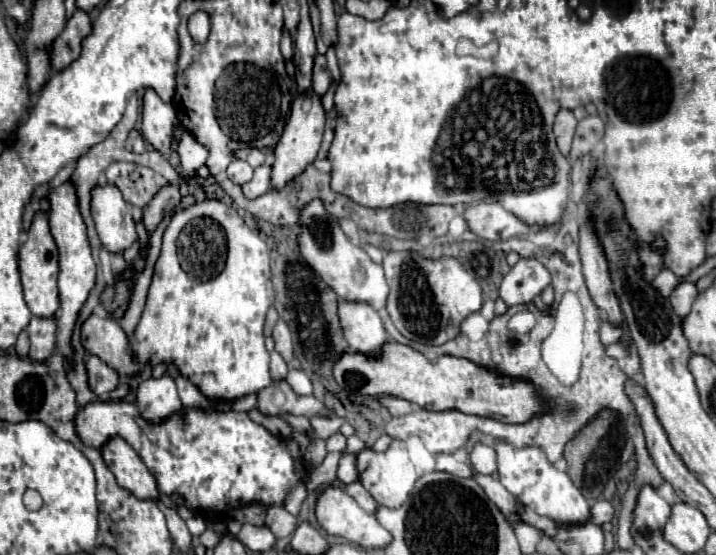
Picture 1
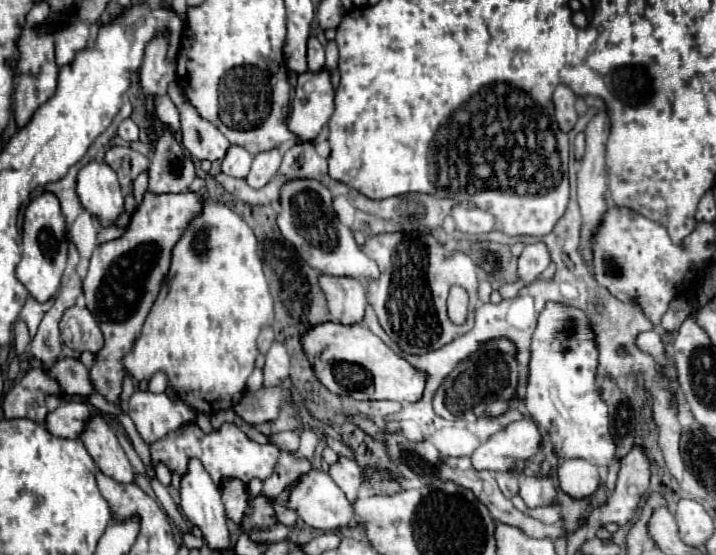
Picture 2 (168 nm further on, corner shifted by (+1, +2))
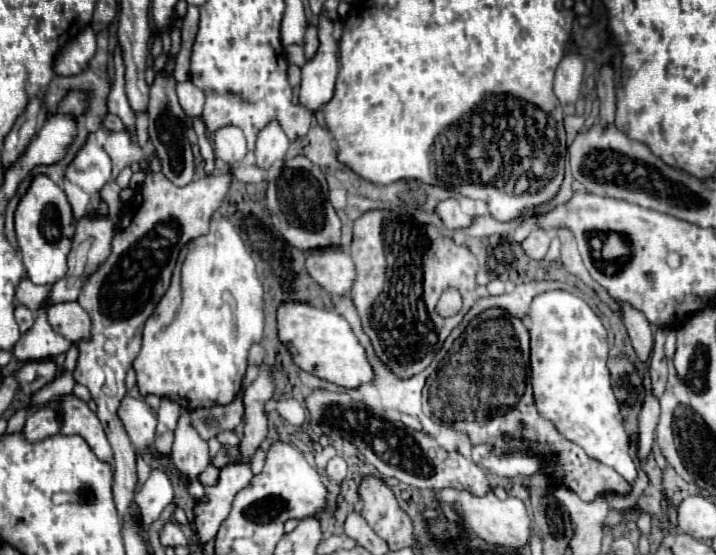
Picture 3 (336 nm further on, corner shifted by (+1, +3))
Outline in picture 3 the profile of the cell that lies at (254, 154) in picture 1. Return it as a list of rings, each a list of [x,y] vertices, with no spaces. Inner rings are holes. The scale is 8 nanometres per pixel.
[[[182,82],[182,84],[176,84],[176,94],[182,110],[186,110],[190,118],[202,118],[202,108],[206,100],[202,90],[198,90],[192,82]]]

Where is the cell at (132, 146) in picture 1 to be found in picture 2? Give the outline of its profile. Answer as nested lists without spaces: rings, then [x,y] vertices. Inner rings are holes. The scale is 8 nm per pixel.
[[[124,119],[120,125],[118,125],[118,135],[124,139],[124,141],[136,141],[138,139],[138,127],[132,119]]]

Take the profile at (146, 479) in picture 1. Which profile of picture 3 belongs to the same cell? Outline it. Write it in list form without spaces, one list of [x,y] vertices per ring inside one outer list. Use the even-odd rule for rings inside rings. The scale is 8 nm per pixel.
[[[66,396],[62,398],[62,434],[78,434],[82,436],[92,452],[106,464],[112,464],[114,454],[112,446],[106,438],[106,432],[96,416],[88,408],[88,404],[76,396]]]

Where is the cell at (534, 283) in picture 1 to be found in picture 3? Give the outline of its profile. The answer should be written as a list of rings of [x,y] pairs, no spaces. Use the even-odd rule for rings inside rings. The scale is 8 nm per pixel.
[[[532,230],[530,236],[522,242],[522,248],[524,252],[532,258],[532,260],[542,260],[544,254],[548,252],[548,246],[550,246],[550,234],[544,232],[544,230]]]

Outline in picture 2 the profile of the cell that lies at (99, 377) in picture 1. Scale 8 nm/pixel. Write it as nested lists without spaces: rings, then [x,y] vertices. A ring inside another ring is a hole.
[[[58,359],[54,365],[46,367],[46,373],[58,381],[66,395],[86,397],[94,393],[88,377],[88,367],[84,367],[78,359]]]

